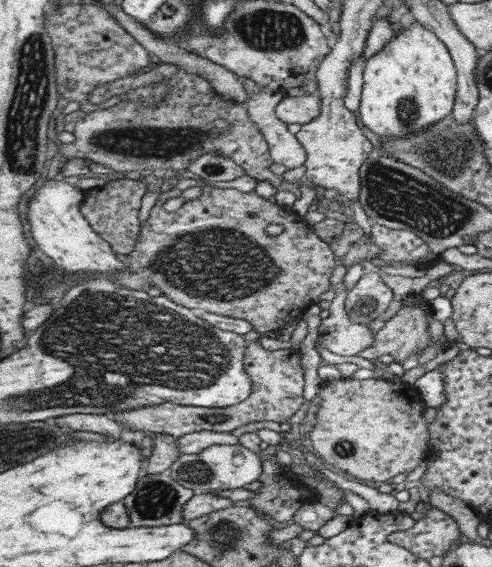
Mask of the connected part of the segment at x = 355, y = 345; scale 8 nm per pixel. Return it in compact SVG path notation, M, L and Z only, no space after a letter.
M341 283L333 287L333 299L330 301L329 316L319 323L317 343L325 350L339 356L353 356L371 346L373 334L367 323L349 322L345 315L344 302L347 289Z

